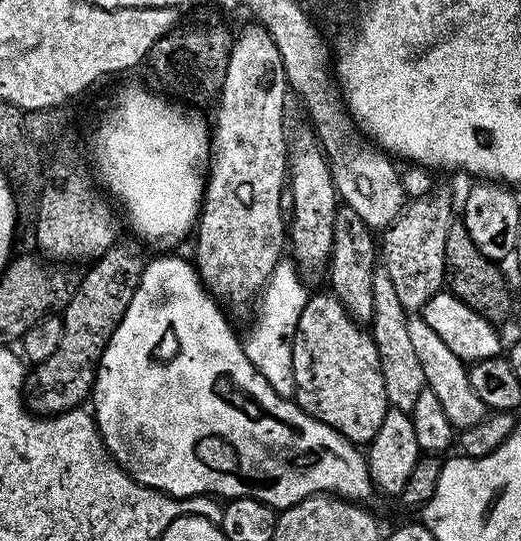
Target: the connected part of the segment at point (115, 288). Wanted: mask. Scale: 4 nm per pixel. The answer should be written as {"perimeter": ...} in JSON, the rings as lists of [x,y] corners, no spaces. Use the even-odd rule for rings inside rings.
{"perimeter":[[[115,244],[107,248],[98,258],[93,259],[90,271],[84,273],[78,279],[78,287],[68,300],[66,309],[61,311],[60,317],[63,324],[63,336],[56,352],[49,356],[48,360],[35,365],[26,375],[24,387],[24,401],[33,413],[39,416],[53,416],[63,414],[66,410],[77,410],[82,402],[91,397],[94,388],[94,374],[98,370],[98,361],[102,359],[102,353],[106,351],[108,340],[112,332],[120,324],[128,304],[132,304],[132,292],[136,292],[136,284],[142,275],[144,258],[134,250],[129,250],[123,244]]]}

